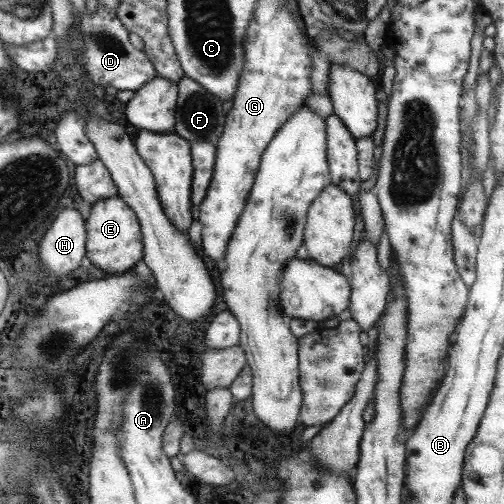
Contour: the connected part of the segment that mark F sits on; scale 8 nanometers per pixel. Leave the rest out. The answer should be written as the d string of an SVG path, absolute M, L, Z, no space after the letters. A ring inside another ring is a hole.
M187 76L177 84L179 106L176 108L174 132L191 143L210 141L218 145L227 119L223 101Z

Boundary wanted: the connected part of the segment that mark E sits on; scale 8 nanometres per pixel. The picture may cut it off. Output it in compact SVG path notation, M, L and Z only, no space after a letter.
M118 196L94 202L86 219L85 253L88 260L108 275L126 273L143 260L143 233L139 218L130 205Z

